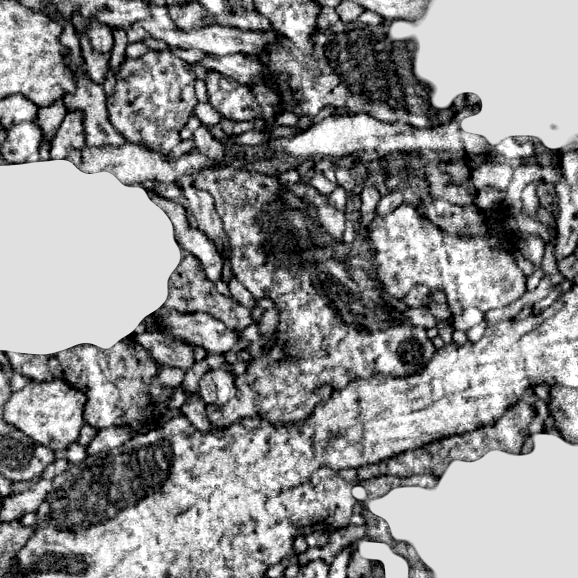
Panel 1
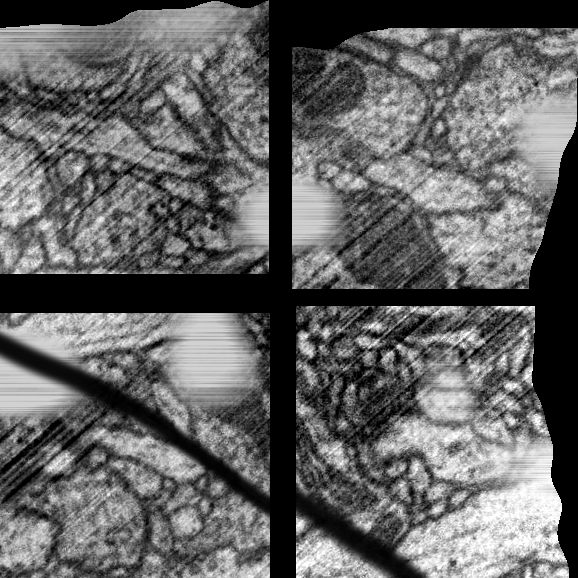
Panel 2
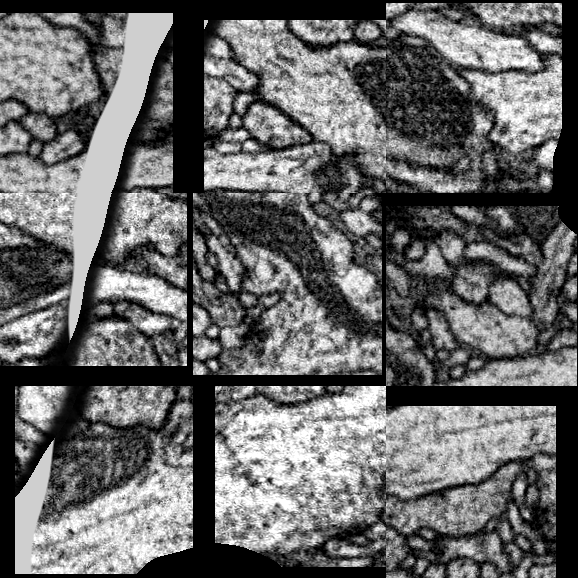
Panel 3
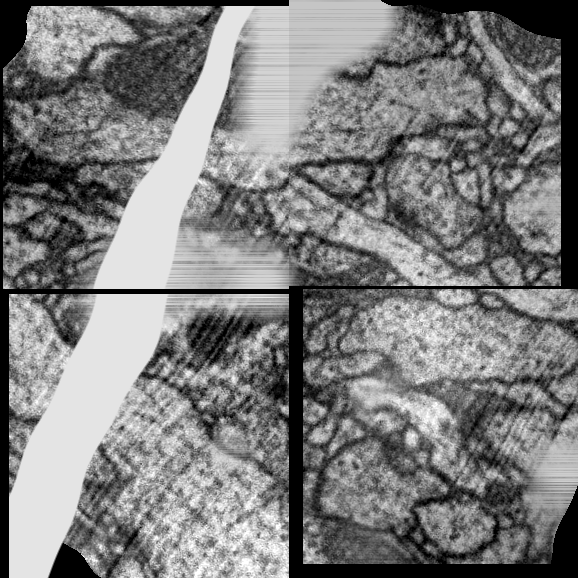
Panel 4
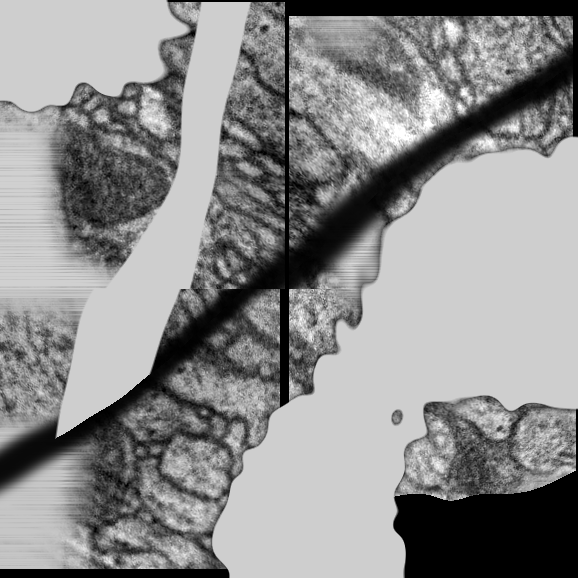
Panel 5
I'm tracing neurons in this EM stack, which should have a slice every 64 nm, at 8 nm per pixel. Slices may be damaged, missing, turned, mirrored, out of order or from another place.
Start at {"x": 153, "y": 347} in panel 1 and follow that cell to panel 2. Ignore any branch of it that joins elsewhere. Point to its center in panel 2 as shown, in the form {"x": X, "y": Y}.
{"x": 144, "y": 483}

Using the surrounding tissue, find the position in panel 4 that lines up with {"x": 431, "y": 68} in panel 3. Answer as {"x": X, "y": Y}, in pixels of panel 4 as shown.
{"x": 186, "y": 48}

